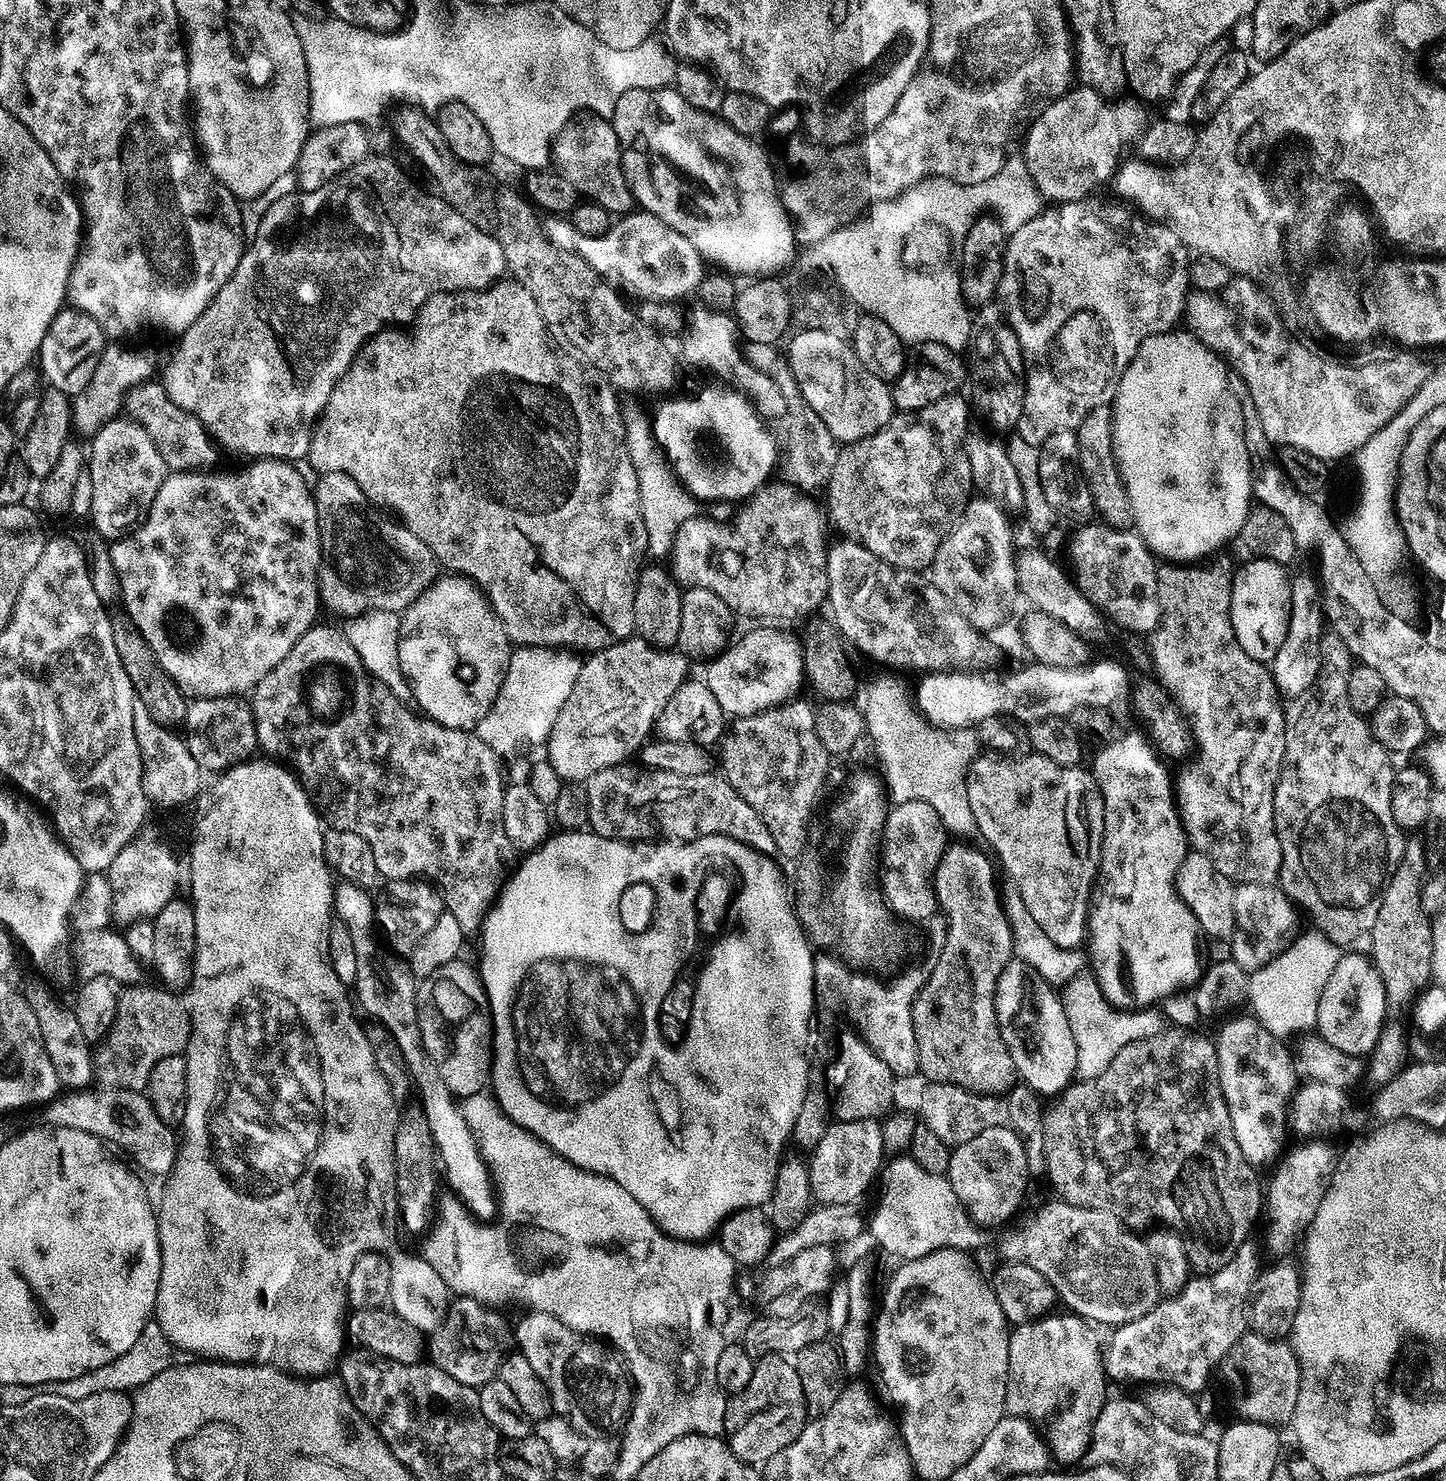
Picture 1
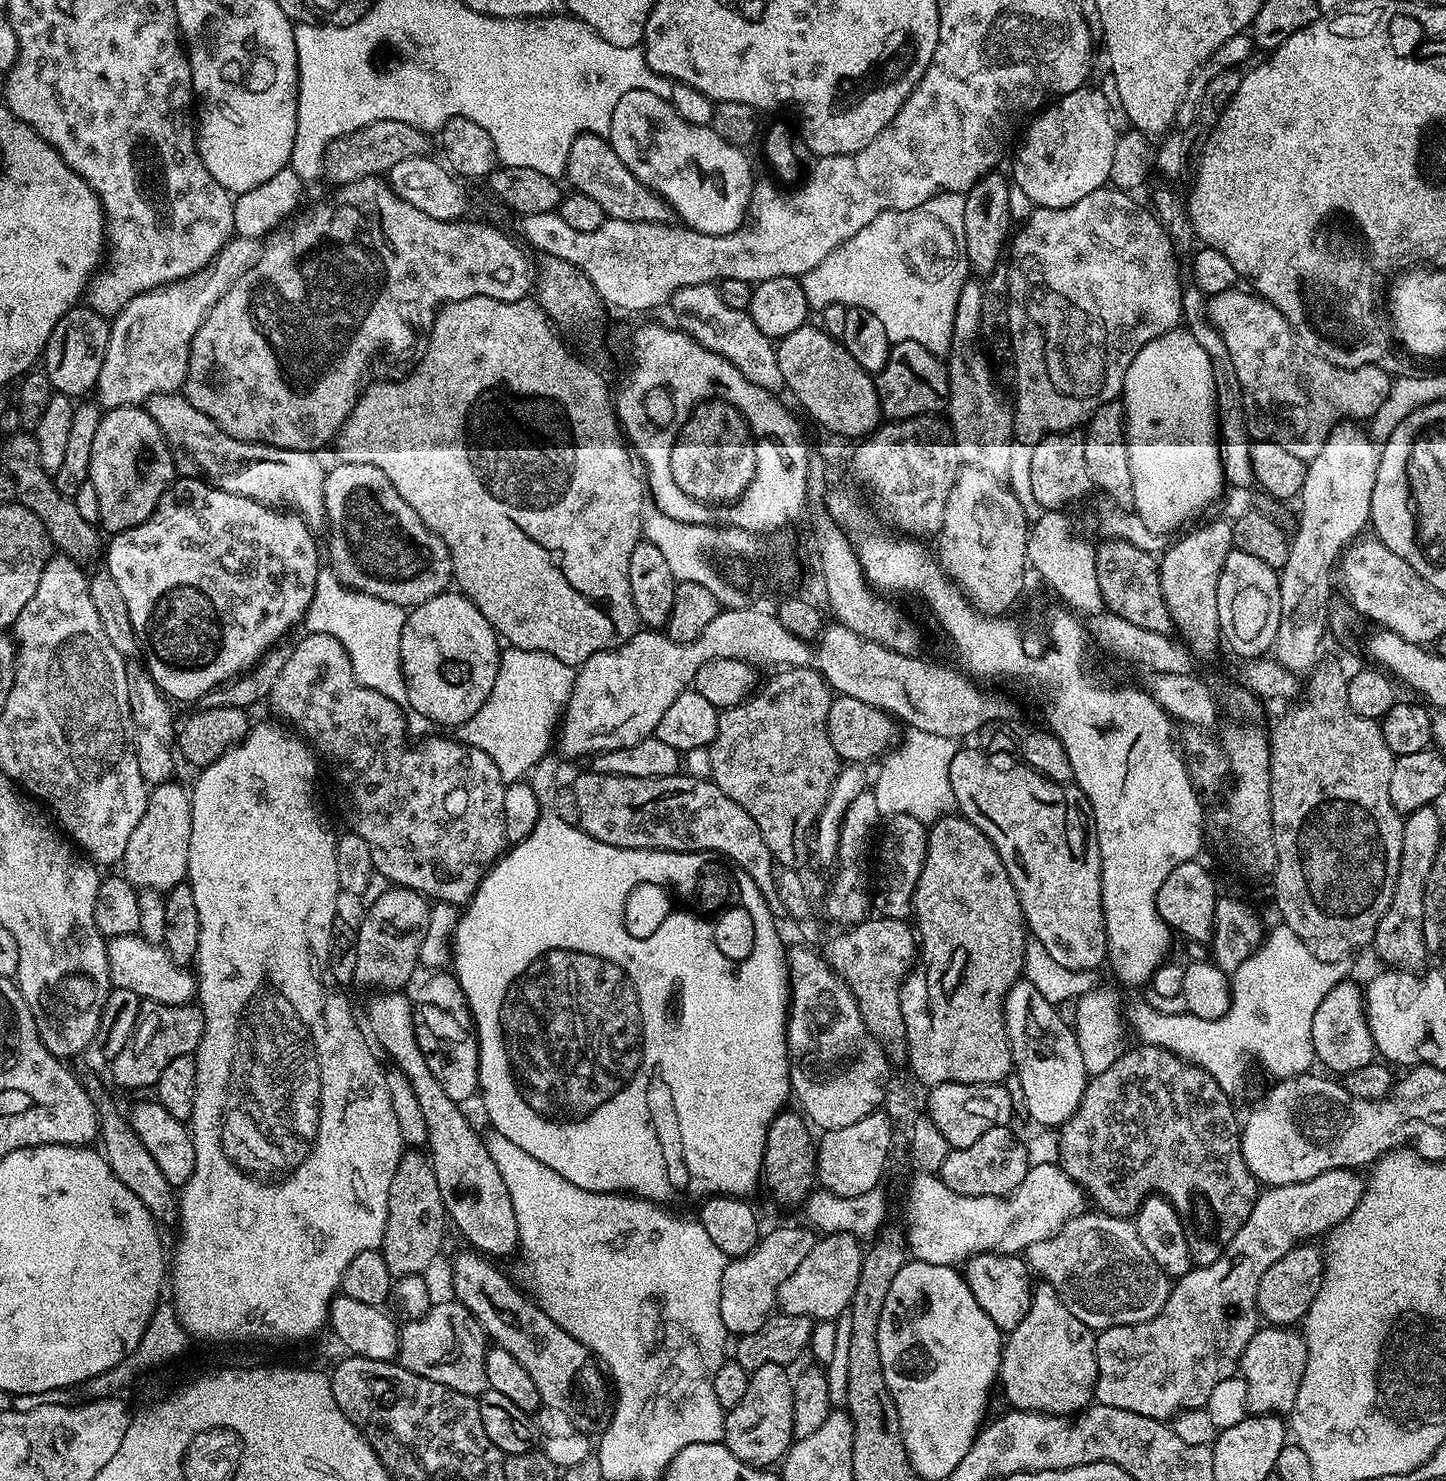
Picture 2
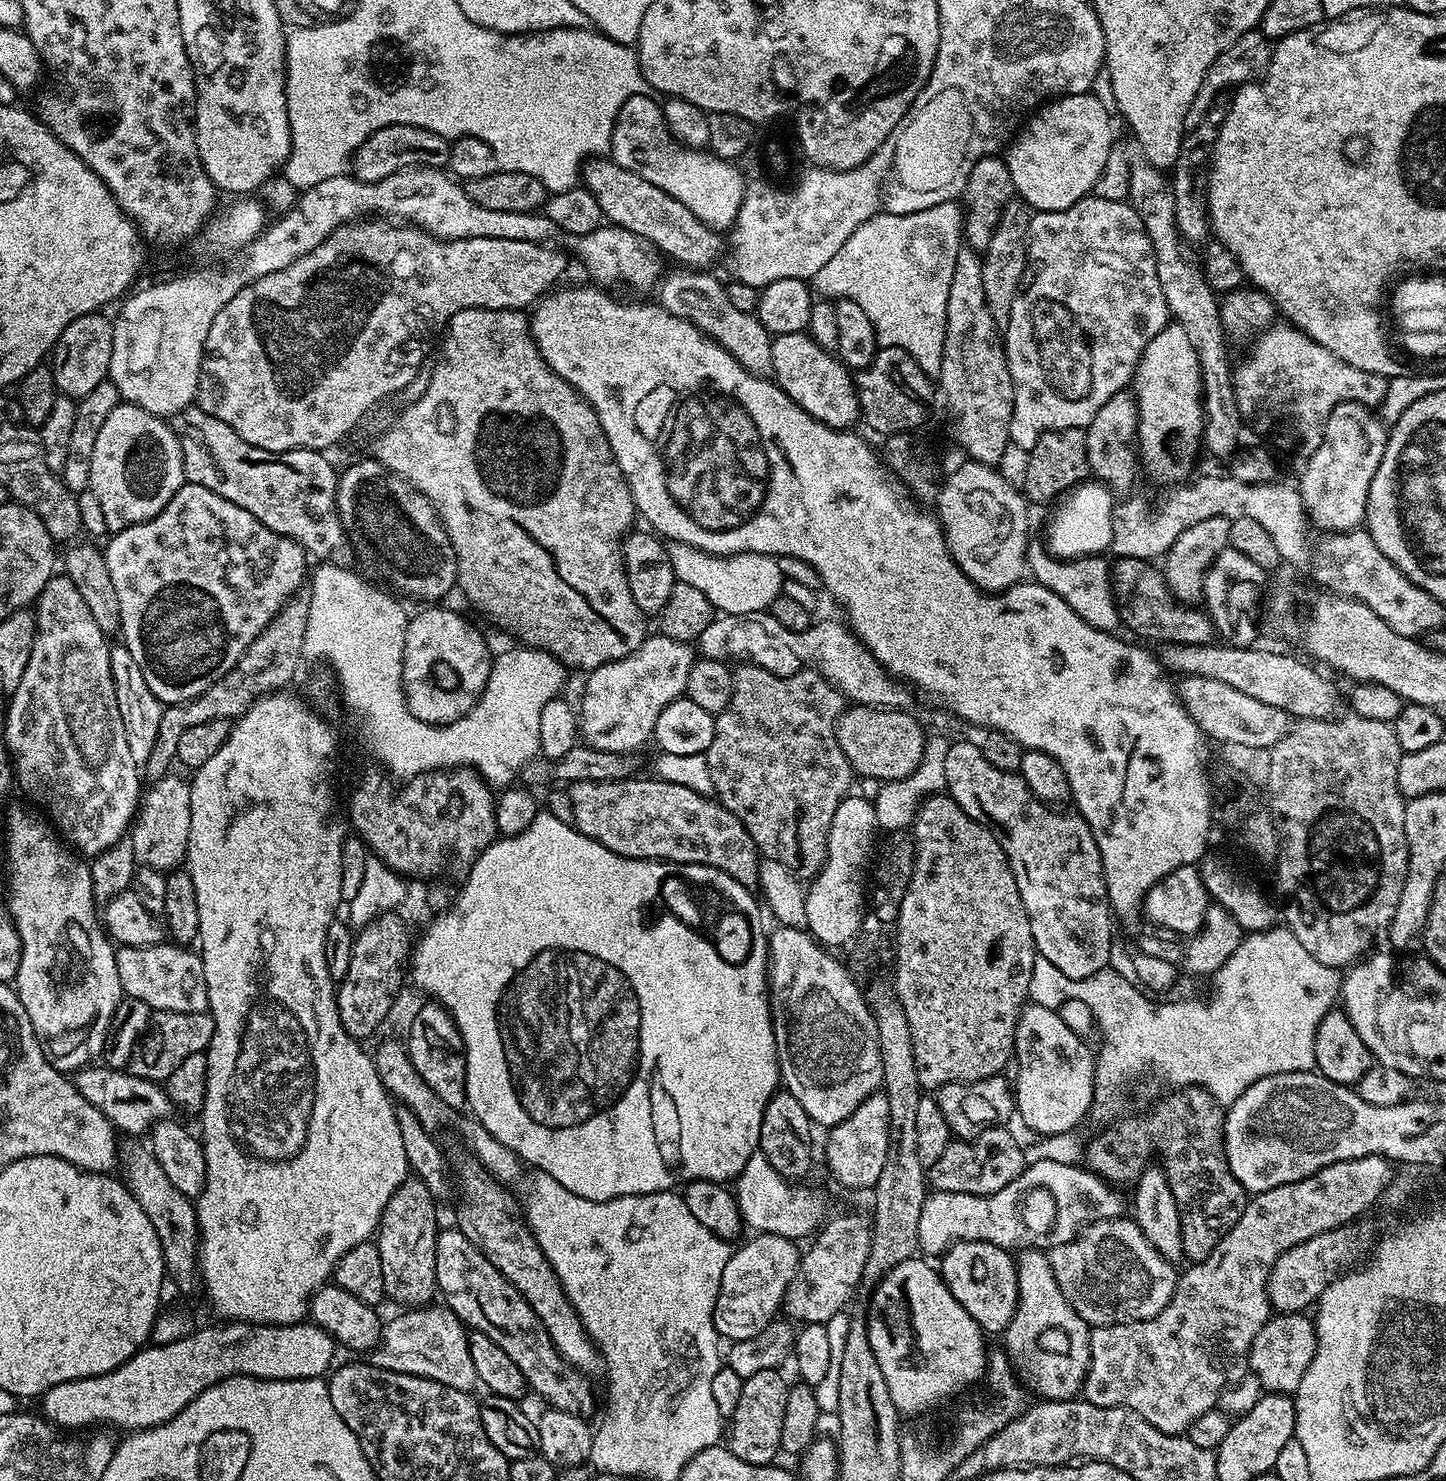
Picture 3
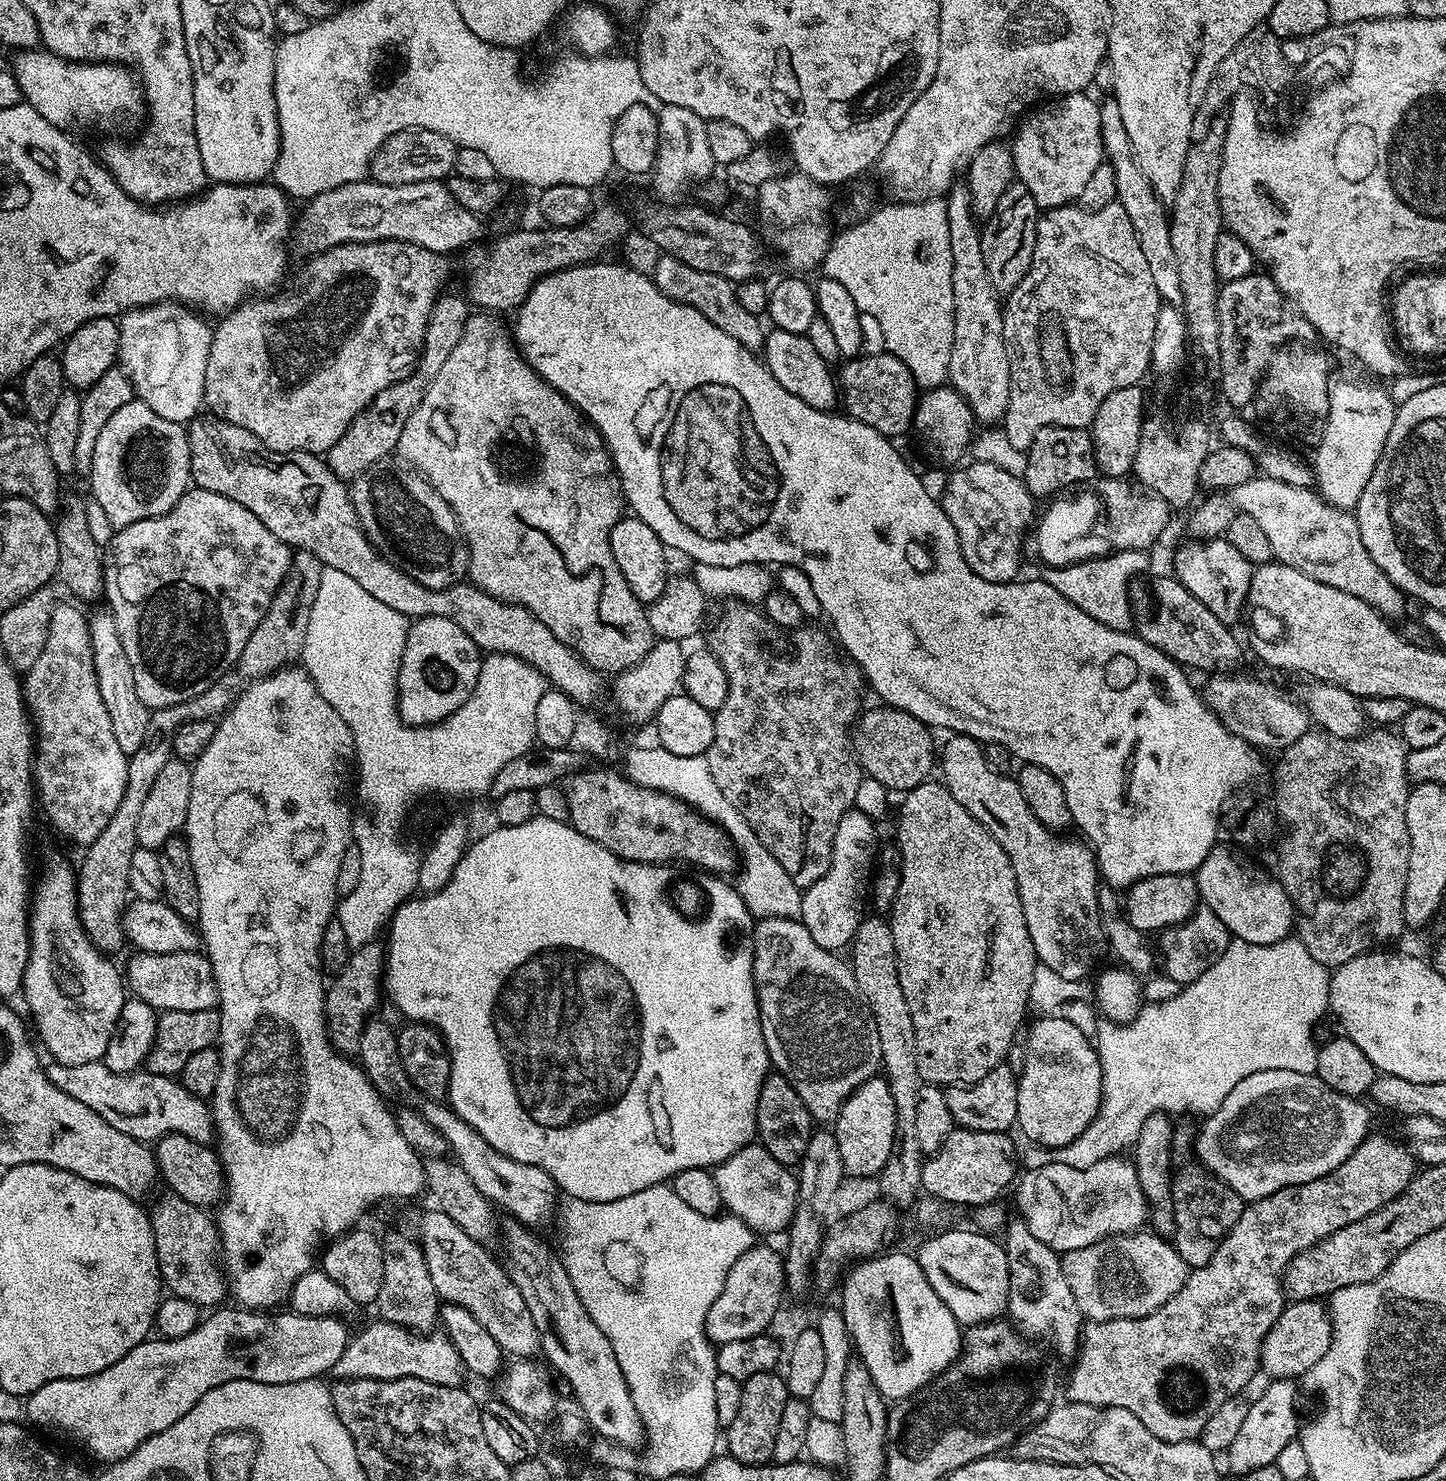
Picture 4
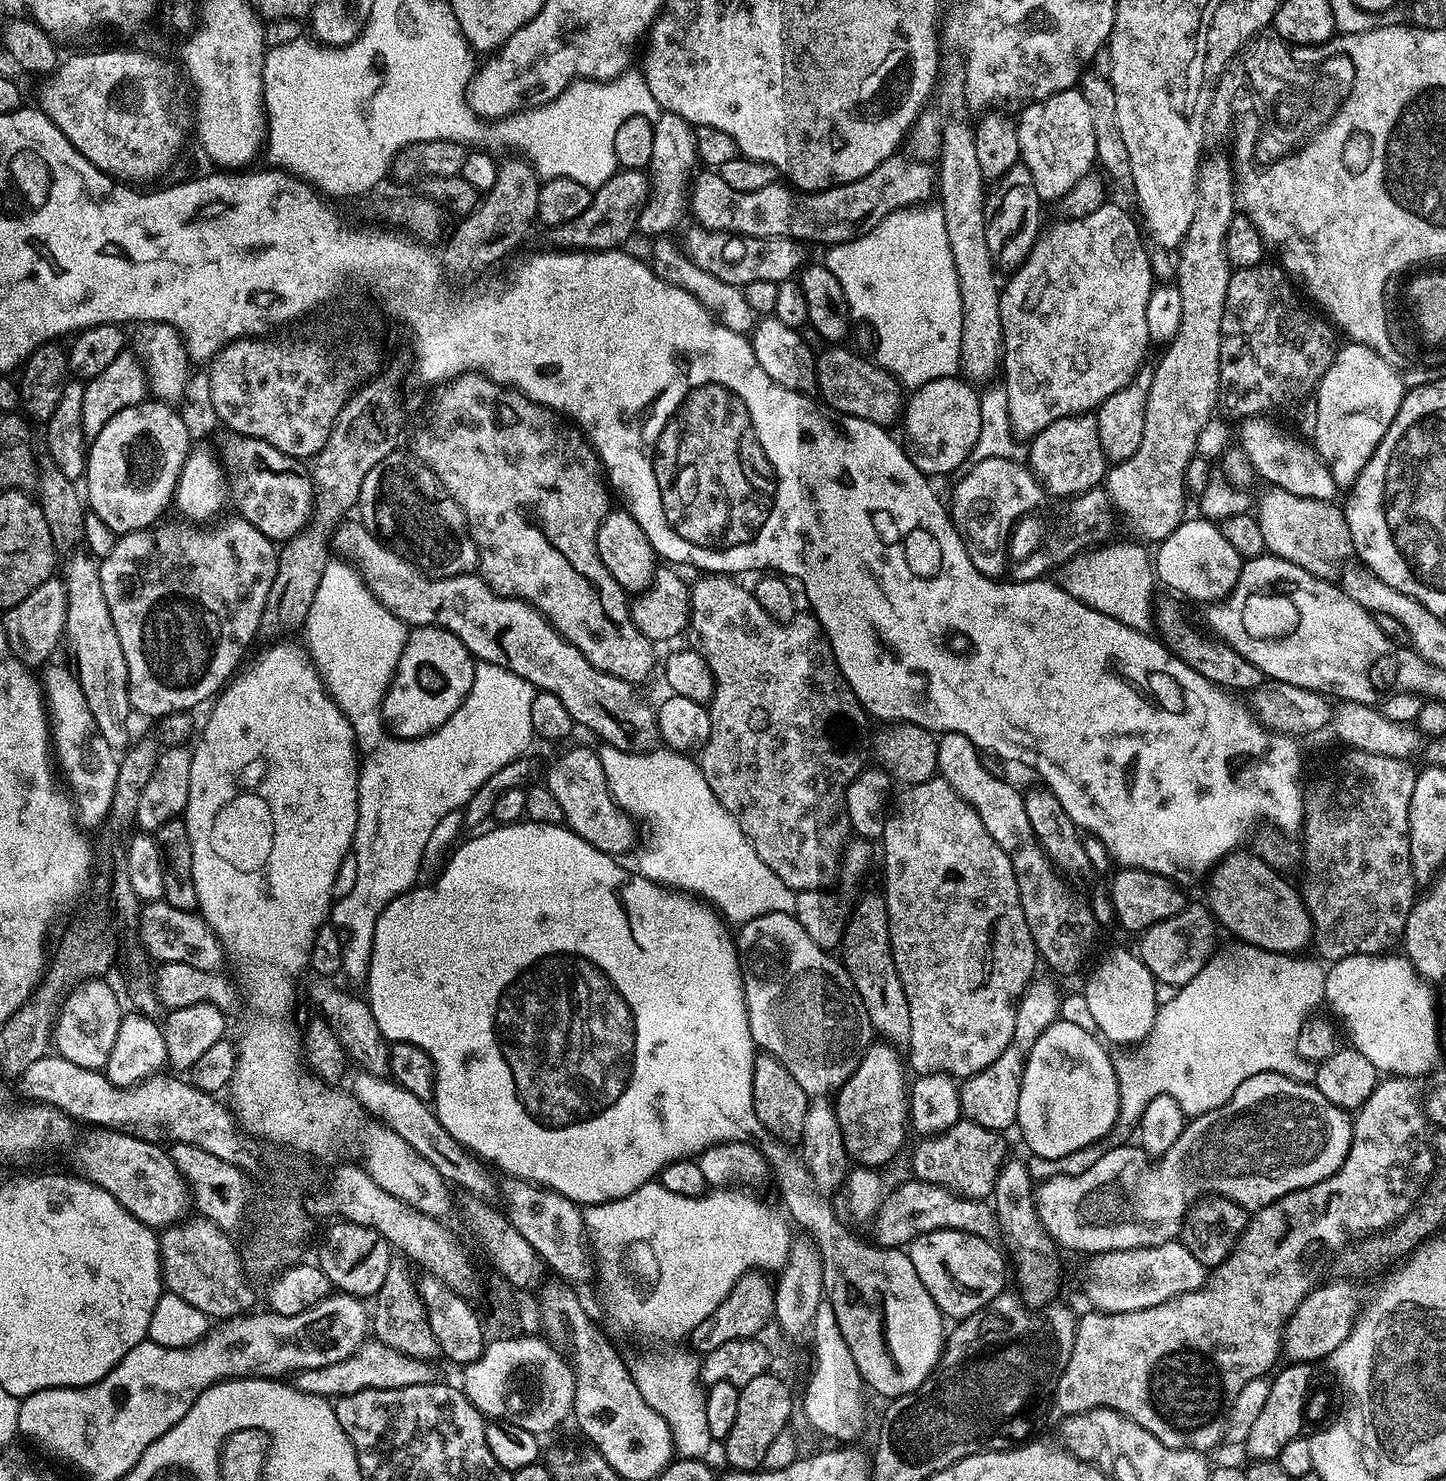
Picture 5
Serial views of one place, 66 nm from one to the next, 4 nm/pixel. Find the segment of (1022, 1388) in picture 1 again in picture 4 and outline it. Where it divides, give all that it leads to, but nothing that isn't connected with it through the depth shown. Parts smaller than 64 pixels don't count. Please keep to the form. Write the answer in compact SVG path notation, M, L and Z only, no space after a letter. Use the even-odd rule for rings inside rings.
M1016 1218L1011 1224L1012 1221L1006 1228L1008 1237L1002 1240L1010 1274L1007 1315L1014 1321L1014 1327L1021 1336L1043 1342L1057 1357L1075 1357L1082 1339L1082 1317L1078 1302L1074 1302L1074 1290L1070 1290L1066 1274L1062 1274L1060 1256L1046 1246L1046 1242L1038 1242L1038 1238L1034 1238L1023 1218Z

